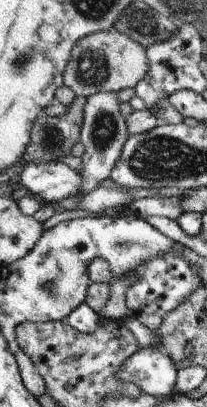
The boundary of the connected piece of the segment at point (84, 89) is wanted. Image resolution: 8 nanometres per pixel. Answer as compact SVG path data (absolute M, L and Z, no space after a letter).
M113 26L109 30L89 34L77 42L64 72L64 84L56 93L57 100L70 106L76 96L91 97L98 92L133 88L148 70L149 59L145 47Z

